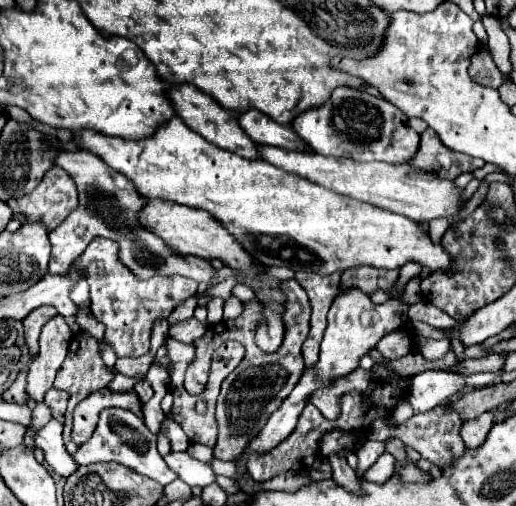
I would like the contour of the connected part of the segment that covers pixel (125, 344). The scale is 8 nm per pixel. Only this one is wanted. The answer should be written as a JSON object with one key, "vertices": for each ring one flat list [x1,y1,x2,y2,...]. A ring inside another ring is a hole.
{"vertices":[[93,240,75,260,87,272,91,288,91,312,105,324,105,342,115,350,117,358,137,358,149,350,153,324,167,318,173,308,197,294,198,283,184,276,137,278,123,262,119,262,119,246,111,240]]}

